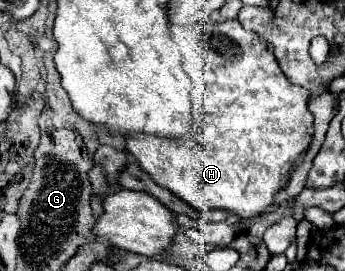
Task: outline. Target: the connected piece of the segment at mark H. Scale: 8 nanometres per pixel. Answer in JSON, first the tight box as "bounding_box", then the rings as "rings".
{"bounding_box":[125,19,313,223],"rings":[[[237,19],[201,25],[201,51],[199,61],[193,61],[195,67],[201,67],[205,83],[201,123],[195,123],[191,135],[185,135],[183,139],[159,139],[159,135],[147,133],[127,135],[125,147],[157,185],[169,189],[185,203],[199,211],[227,209],[233,211],[241,223],[249,223],[249,219],[261,215],[273,203],[273,195],[285,185],[293,161],[311,143],[313,117],[307,109],[309,91],[291,83],[283,71],[279,71],[271,47],[267,47],[255,31],[243,29]]]}

